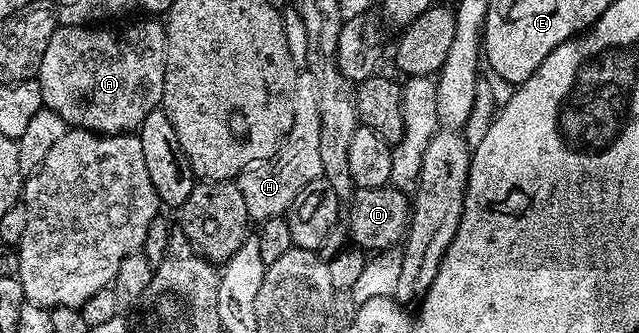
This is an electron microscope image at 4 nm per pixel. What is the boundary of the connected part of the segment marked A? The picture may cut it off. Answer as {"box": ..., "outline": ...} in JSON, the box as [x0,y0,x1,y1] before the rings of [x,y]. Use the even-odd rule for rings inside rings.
{"box":[36,17,166,135],"outline":[[[142,17],[139,23],[130,23],[127,27],[110,27],[114,25],[87,25],[84,27],[64,27],[59,25],[52,33],[48,41],[48,49],[44,49],[44,57],[40,57],[40,69],[36,80],[40,85],[42,94],[42,106],[45,110],[55,111],[64,122],[67,128],[80,131],[94,131],[98,135],[125,135],[137,132],[141,127],[144,117],[148,113],[159,110],[162,106],[162,94],[164,93],[164,73],[166,72],[166,28],[157,18]]]}

